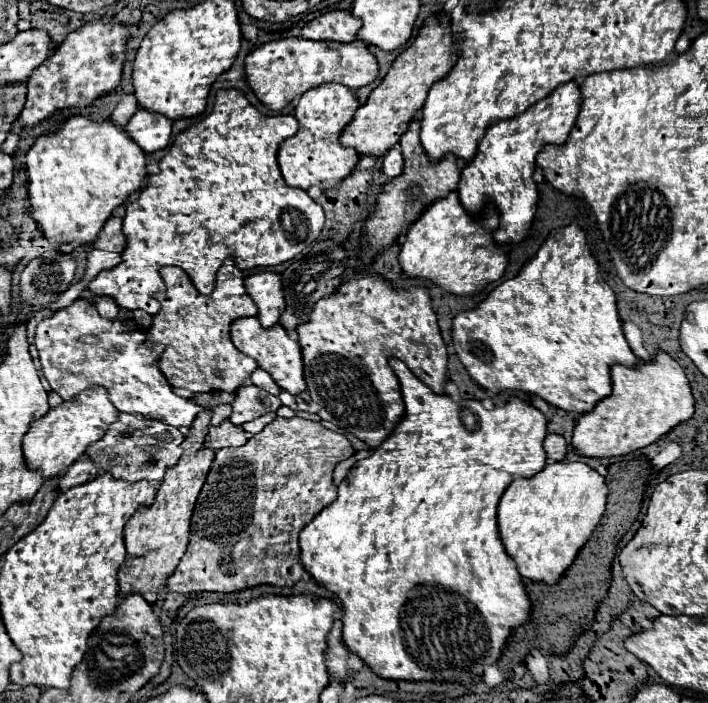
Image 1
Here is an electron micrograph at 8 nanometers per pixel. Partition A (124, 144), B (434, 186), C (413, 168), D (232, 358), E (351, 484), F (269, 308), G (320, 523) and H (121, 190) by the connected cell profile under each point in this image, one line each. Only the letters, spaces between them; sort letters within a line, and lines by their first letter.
A H
B C
D
E G
F

